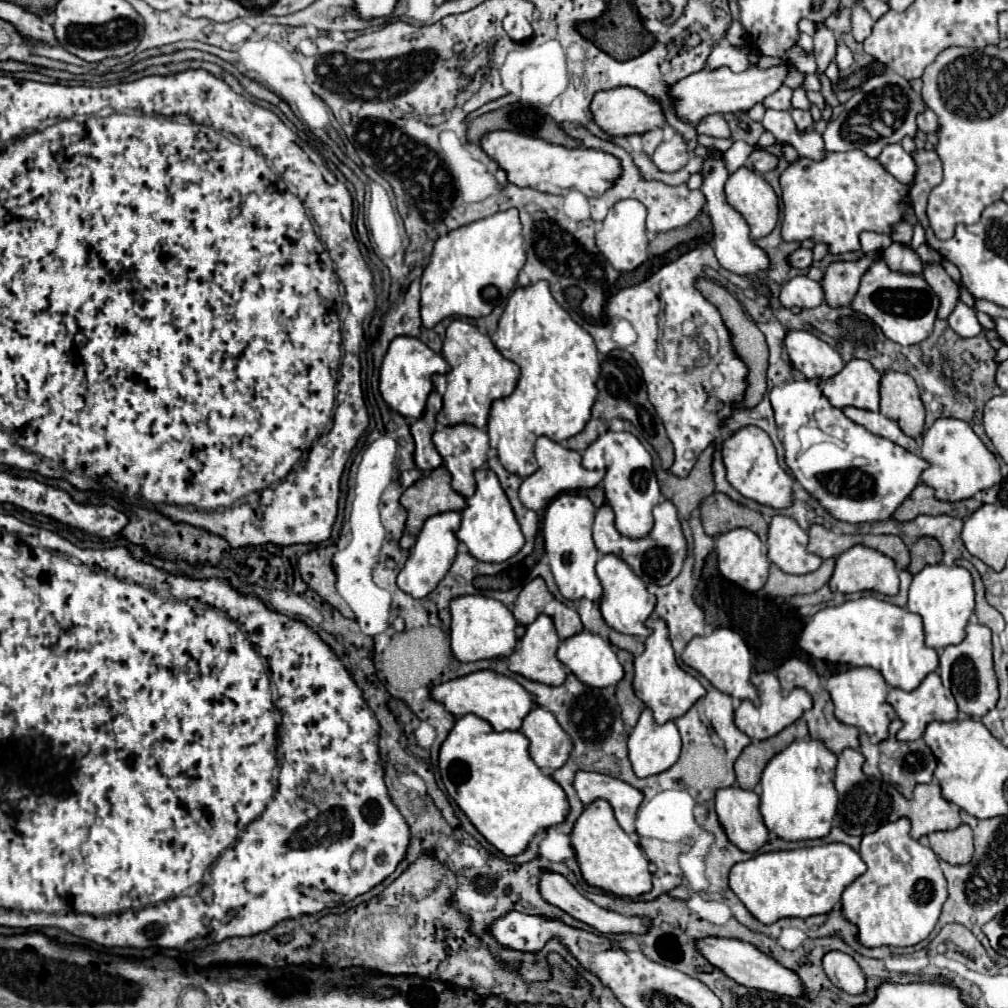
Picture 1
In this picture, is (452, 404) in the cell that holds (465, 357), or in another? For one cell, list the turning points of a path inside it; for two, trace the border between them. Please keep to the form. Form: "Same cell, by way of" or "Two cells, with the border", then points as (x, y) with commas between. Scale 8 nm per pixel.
Same cell, by way of (459, 381)

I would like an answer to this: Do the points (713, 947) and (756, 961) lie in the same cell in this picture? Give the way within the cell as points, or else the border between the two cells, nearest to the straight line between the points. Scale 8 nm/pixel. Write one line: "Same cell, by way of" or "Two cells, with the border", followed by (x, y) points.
Same cell, by way of (733, 957)

